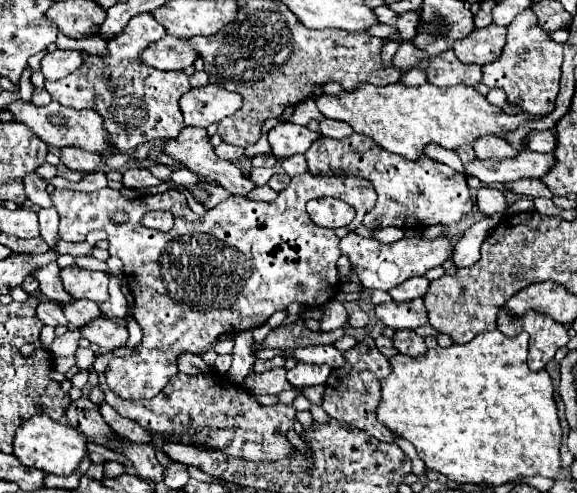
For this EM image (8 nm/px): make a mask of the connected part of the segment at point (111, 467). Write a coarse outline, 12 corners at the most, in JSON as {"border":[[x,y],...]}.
{"border":[[118,461],[104,463],[104,477],[120,477],[126,467]]}

